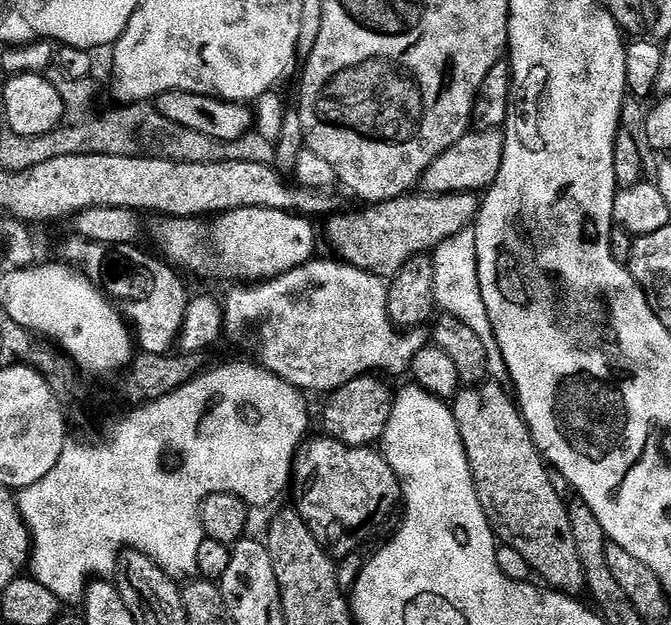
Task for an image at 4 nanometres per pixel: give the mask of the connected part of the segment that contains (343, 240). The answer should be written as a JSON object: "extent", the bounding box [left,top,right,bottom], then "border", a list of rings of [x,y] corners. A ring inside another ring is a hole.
{"extent":[328,190,482,273],"border":[[[472,190],[437,192],[435,194],[401,194],[393,200],[381,200],[364,206],[361,212],[333,215],[328,224],[328,236],[336,247],[335,255],[345,264],[352,264],[367,272],[399,273],[419,252],[436,248],[440,242],[475,221],[482,203]]]}

